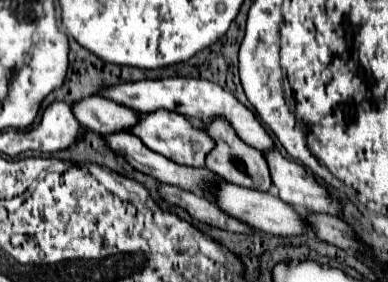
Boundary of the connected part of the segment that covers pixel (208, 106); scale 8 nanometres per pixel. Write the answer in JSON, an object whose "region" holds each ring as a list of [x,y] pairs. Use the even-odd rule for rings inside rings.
{"region":[[[172,77],[172,79],[156,79],[156,81],[138,81],[138,83],[124,83],[124,85],[116,85],[116,87],[108,87],[100,93],[102,97],[108,97],[116,103],[128,105],[132,109],[136,109],[138,113],[152,113],[158,109],[166,109],[166,111],[176,111],[188,119],[194,119],[198,123],[212,123],[214,117],[224,117],[226,121],[230,121],[232,129],[236,131],[236,135],[250,147],[264,151],[274,149],[274,141],[272,137],[266,133],[266,129],[260,125],[260,121],[256,119],[256,115],[244,107],[232,93],[224,91],[220,85],[204,81],[204,79],[190,79],[190,77]]]}

